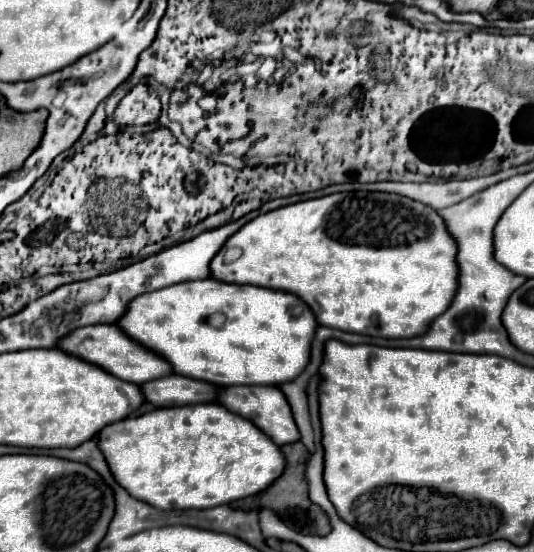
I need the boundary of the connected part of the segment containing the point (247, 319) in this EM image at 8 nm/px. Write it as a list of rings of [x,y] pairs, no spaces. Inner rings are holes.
[[[214,279],[186,281],[154,293],[142,293],[142,297],[134,297],[134,301],[126,307],[126,315],[122,315],[122,321],[116,321],[116,325],[122,325],[134,341],[142,341],[142,345],[150,345],[150,349],[154,349],[160,357],[166,357],[166,361],[174,365],[176,375],[200,379],[218,387],[282,385],[292,381],[308,365],[310,341],[316,331],[316,319],[310,307],[296,295],[256,285],[232,285]],[[214,313],[222,313],[226,317],[224,325],[212,327],[208,323],[208,317]]]

